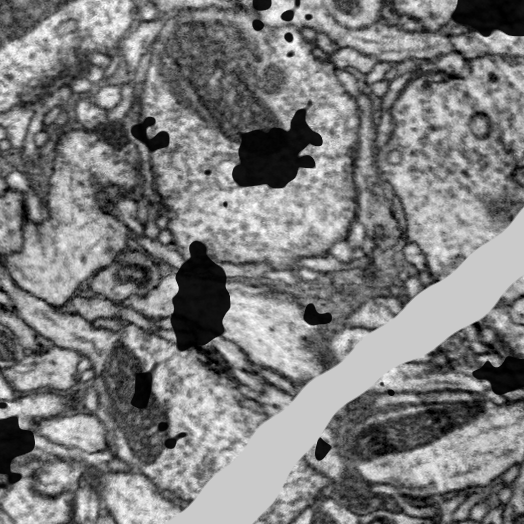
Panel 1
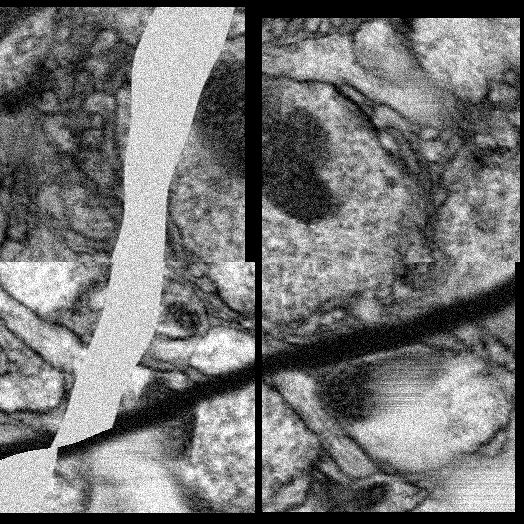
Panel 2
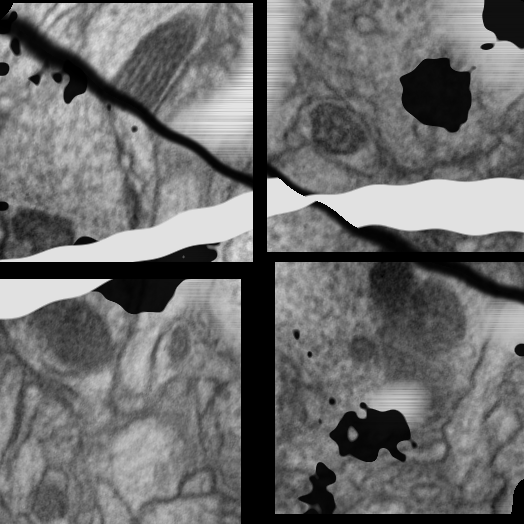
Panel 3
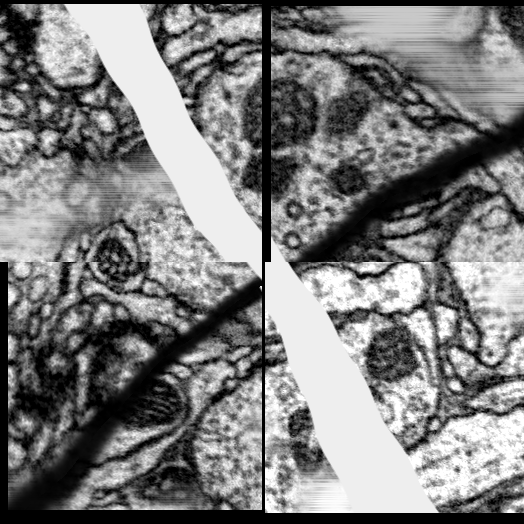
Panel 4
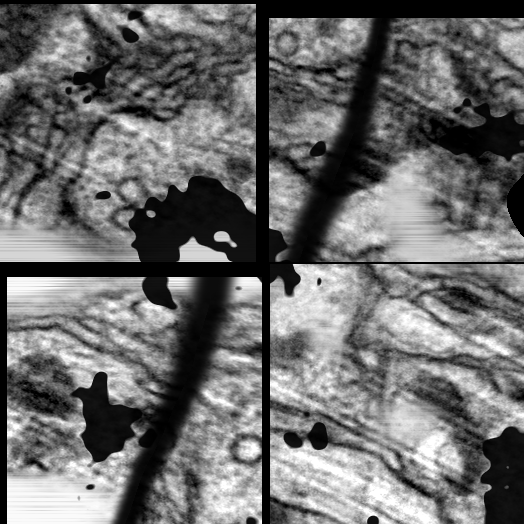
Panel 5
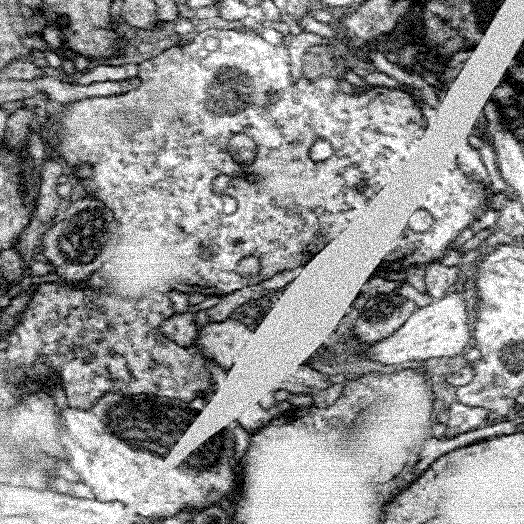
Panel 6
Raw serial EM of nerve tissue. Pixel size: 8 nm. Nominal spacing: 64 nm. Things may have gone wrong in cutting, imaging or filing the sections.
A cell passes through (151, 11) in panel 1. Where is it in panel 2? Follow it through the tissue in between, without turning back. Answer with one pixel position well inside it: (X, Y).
(108, 38)

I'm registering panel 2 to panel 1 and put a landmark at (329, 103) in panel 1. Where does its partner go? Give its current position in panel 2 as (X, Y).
(375, 167)

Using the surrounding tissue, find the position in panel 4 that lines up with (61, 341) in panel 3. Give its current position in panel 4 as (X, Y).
(405, 375)

